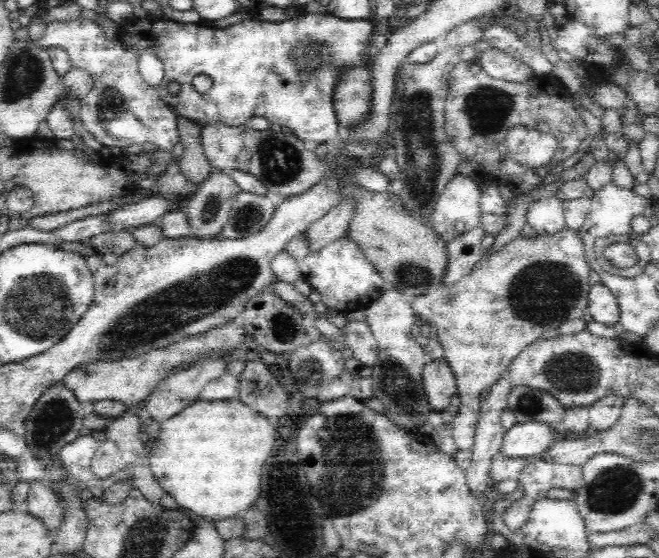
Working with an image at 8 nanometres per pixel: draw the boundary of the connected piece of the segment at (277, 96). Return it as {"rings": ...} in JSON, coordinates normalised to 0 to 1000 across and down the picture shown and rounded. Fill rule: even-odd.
{"rings":[[[466,23],[431,38],[395,38],[379,29],[364,43],[320,54],[299,41],[272,41],[232,29],[225,36],[200,29],[178,47],[178,65],[194,90],[209,100],[237,95],[237,102],[249,115],[250,133],[237,159],[269,208],[285,211],[307,228],[319,222],[361,228],[375,224],[382,211],[401,211],[416,229],[440,229],[472,271],[484,258],[511,249],[514,220],[505,177],[510,151],[522,125],[558,116],[558,86],[564,79],[568,57],[566,41],[558,34],[525,36],[499,23]],[[303,133],[320,140],[323,147],[322,158],[311,168],[299,165],[291,151],[294,138]],[[258,147],[273,152],[269,172],[255,165]]]}

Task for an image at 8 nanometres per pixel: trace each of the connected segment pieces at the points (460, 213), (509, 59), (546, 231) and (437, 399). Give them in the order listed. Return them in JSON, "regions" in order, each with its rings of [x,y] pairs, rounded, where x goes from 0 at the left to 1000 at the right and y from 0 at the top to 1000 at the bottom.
{"regions":[[[[692,310],[677,333],[646,398],[677,435],[725,405],[728,391],[727,326]]],[[[756,86],[737,90],[725,108],[734,131],[745,140],[774,149],[803,147],[812,131],[791,106],[783,106],[772,95]]],[[[842,351],[822,355],[803,369],[795,394],[819,423],[838,423],[856,410],[854,362]]],[[[674,642],[648,649],[642,659],[640,688],[654,735],[671,738],[693,706],[693,685],[684,656]]]]}

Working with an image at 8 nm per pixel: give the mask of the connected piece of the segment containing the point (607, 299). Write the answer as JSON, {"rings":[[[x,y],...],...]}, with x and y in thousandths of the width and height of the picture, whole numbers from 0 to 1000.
{"rings":[[[904,507],[897,513],[892,530],[892,559],[900,573],[924,586],[938,586],[939,579],[939,545],[935,532],[926,523],[926,518]]]}

